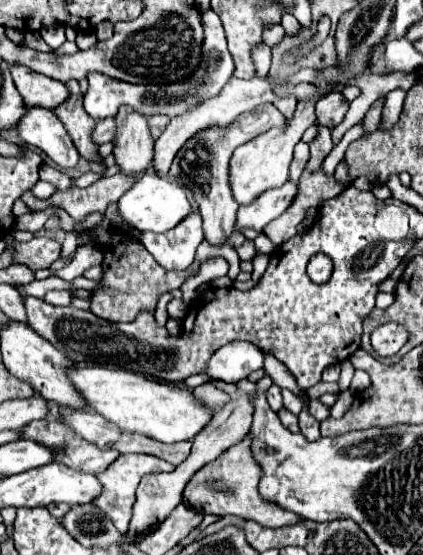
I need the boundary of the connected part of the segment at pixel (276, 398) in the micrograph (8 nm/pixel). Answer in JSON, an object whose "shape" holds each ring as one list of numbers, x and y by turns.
{"shape":[[272,385,272,387,268,389,268,393,266,393,268,403,270,403,270,407,272,407,274,411,282,409,282,393,280,393,280,391,282,391,282,389,280,389,278,385]]}

